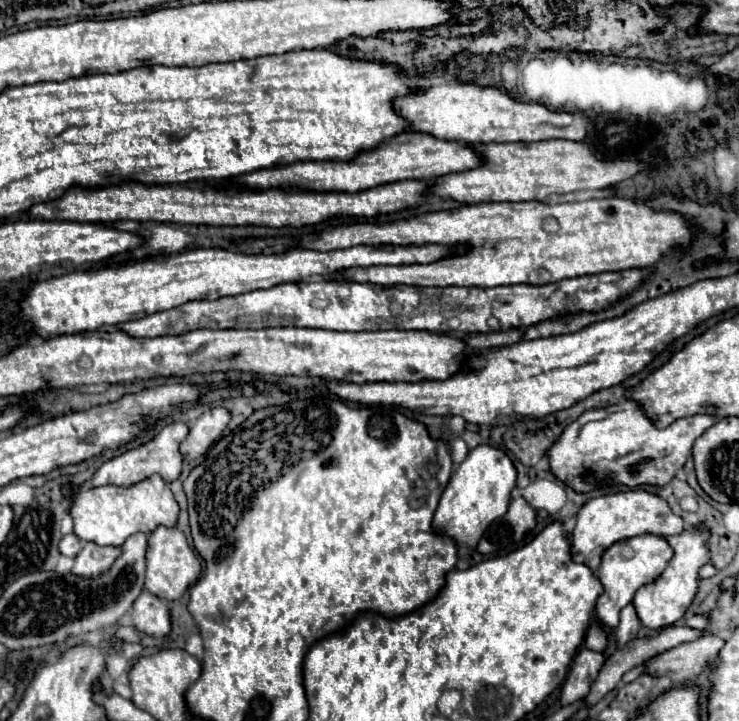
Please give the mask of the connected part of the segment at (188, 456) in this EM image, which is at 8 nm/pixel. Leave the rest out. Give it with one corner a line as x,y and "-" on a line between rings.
224,407
206,409
196,423
190,427
188,437
180,445
180,453
186,461
194,461
202,457
224,433
230,422
230,413

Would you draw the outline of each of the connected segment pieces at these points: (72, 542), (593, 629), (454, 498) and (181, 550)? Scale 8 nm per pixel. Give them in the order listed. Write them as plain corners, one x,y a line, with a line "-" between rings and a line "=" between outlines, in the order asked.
68,533
62,537
60,541
60,553
66,555
66,557
76,557
82,549
82,541
74,535
74,533
=
598,621
594,622
589,627
585,637
584,646
596,652
603,652
606,648
607,636
603,630
602,624
=
480,445
472,449
466,459
456,467
440,497
438,509
434,513
434,531
438,535
450,533
455,542
475,548
490,521
508,511
510,491
514,489
514,485
516,469
504,451
490,445
=
158,527
154,533
148,537
148,549
146,549
146,581
144,587
164,599
164,601
174,601
184,595
184,591
200,577
200,561
192,553
192,549
186,543
184,533
178,527

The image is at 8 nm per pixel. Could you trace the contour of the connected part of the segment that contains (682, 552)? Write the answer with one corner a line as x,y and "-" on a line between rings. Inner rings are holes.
686,529
684,533
674,535
674,537
666,537
666,539
674,549
674,557
670,559
668,567
662,571
662,577
658,577
650,585
640,587
638,593
634,595
634,601
632,601
640,623
648,629
668,627
684,615
684,611
692,603
692,599
696,595
696,589
698,589
698,569
702,565
706,565
708,559
710,559
708,547
706,547
706,539
708,539
706,531

